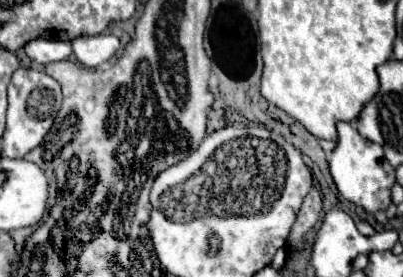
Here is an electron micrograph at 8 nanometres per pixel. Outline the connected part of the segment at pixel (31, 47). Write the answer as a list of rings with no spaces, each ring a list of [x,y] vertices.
[[[35,39],[25,43],[23,47],[25,55],[39,65],[47,65],[53,61],[63,61],[69,59],[73,49],[69,41],[59,41],[59,39]]]

